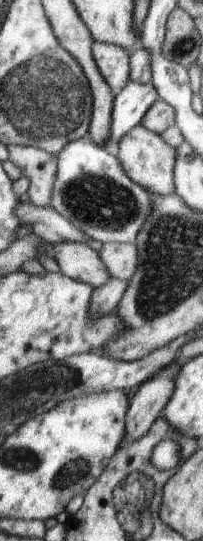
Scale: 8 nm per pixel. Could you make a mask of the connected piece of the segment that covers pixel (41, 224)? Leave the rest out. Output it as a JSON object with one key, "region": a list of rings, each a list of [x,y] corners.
{"region":[[[25,197],[20,202],[20,208],[16,214],[20,216],[20,227],[28,226],[32,234],[46,240],[48,244],[60,244],[60,242],[78,242],[89,244],[92,238],[82,232],[82,228],[74,226],[70,220],[57,214],[51,207],[34,206]]]}

